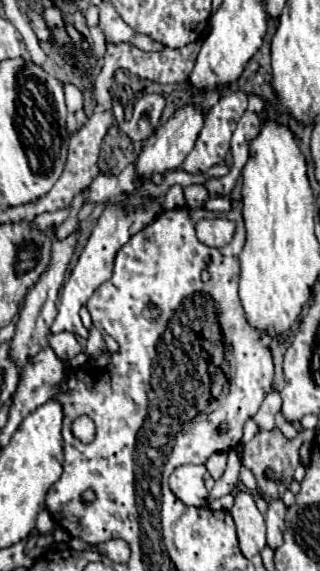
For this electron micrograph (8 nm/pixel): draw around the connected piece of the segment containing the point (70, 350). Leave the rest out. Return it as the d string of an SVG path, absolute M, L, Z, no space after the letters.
M69 332L49 334L49 344L61 360L69 360L81 352L81 344L77 342L75 334L69 334Z

